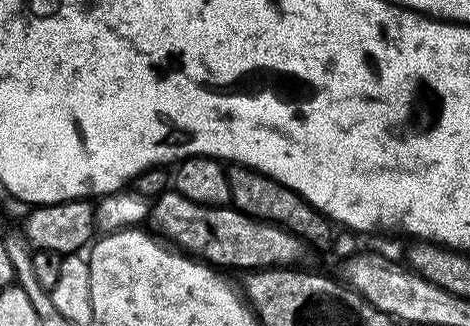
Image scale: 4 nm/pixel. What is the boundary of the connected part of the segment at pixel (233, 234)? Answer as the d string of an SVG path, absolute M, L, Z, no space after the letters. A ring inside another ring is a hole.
M174 188L156 197L153 204L155 207L150 207L149 222L156 226L154 229L160 235L168 234L175 242L183 238L189 249L196 250L199 253L196 255L216 267L240 266L243 272L264 267L294 267L303 254L305 242L298 234L292 234L274 222L245 214L231 204L199 206Z

